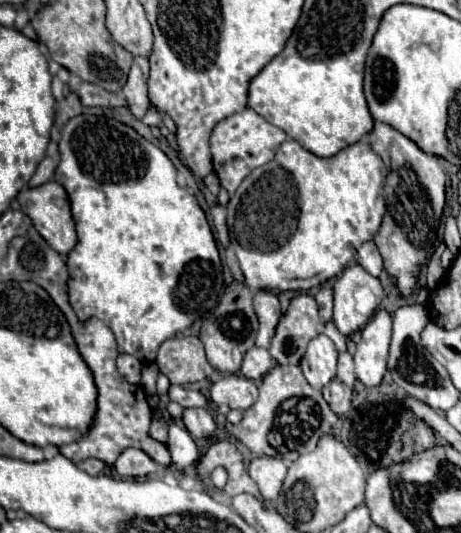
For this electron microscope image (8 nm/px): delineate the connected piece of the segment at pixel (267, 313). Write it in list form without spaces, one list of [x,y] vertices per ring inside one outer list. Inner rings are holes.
[[[258,290],[254,294],[254,310],[258,314],[260,320],[260,330],[258,330],[258,338],[256,338],[256,346],[260,348],[268,348],[270,340],[274,336],[276,324],[282,316],[280,312],[280,300],[274,292],[268,290]]]

